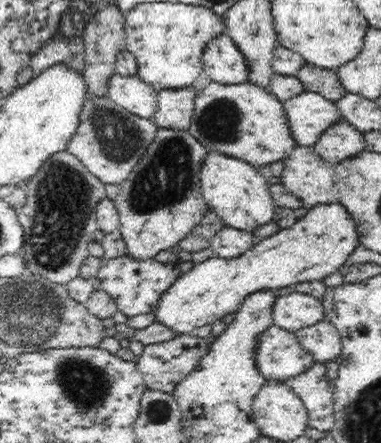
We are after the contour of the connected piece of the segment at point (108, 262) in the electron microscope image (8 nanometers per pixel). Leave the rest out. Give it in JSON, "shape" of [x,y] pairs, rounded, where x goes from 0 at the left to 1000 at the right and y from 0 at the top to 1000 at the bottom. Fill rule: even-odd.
{"shape":[[[323,576],[289,585],[268,580],[257,630],[265,634],[265,650],[299,677],[310,702],[333,716],[352,716],[402,707],[423,664],[465,632],[470,621],[475,621],[475,598],[465,589],[428,596],[404,582],[360,589],[349,580]]]}

